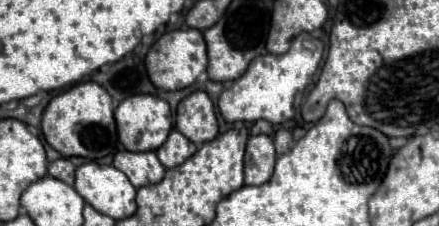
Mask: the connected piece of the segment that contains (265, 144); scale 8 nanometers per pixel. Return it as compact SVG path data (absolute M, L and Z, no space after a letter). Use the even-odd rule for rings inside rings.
M265 134L251 136L247 140L244 156L244 184L265 184L273 174L275 160L277 160L277 154L273 146L273 138Z

